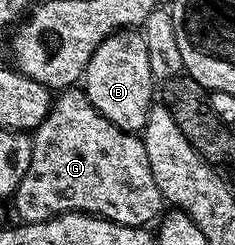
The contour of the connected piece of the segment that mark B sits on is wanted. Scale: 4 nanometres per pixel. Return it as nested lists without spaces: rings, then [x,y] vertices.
[[[137,29],[117,31],[95,49],[83,76],[83,90],[91,105],[107,121],[119,129],[134,133],[144,132],[149,120],[149,109],[155,103],[155,80],[147,57],[147,41]]]

